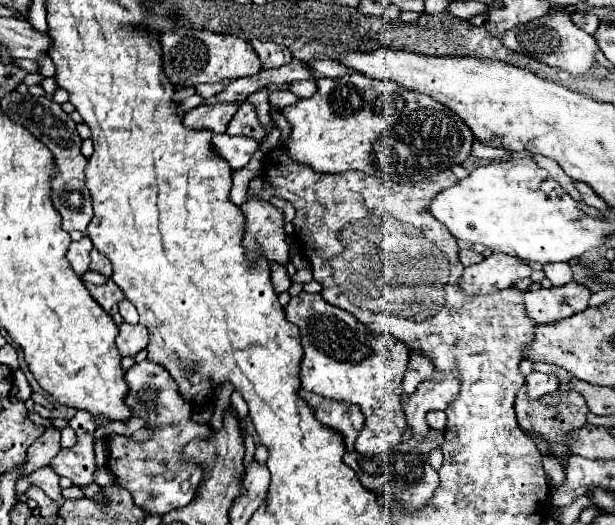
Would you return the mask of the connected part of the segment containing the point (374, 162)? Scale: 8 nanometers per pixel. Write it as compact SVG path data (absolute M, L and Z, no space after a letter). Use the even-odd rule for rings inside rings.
M347 74L341 78L317 80L317 92L311 98L297 100L281 110L291 122L291 142L287 142L291 158L309 164L317 172L339 174L359 170L369 176L379 176L391 182L421 182L439 170L463 164L471 152L473 134L455 112L435 102L425 94L407 92L395 82L379 82L363 74Z

